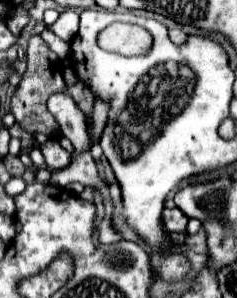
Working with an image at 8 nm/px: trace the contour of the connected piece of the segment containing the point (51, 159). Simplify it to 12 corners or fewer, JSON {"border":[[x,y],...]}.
{"border":[[46,140],[38,146],[46,166],[60,170],[70,164],[70,154],[58,140]]}

